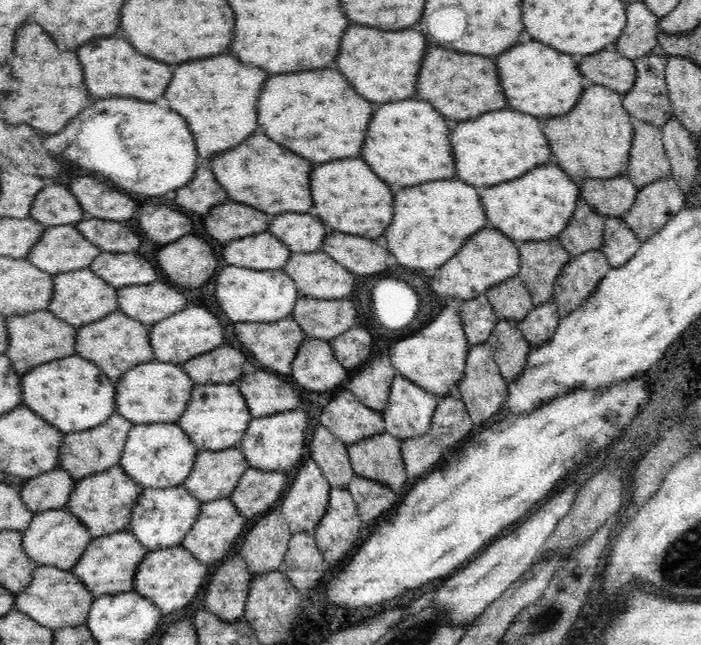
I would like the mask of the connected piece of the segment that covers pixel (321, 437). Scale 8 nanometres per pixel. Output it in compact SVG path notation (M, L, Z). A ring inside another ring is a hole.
M318 424L308 448L309 456L322 469L322 474L331 486L343 486L348 489L348 484L355 475L348 445L334 436L328 428Z

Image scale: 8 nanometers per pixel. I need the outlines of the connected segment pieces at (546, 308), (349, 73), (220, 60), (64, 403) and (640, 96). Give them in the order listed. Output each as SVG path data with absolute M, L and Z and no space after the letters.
M548 300L528 311L526 318L518 322L518 328L531 346L542 346L544 342L548 342L548 338L552 338L560 318L556 303Z
M350 26L344 32L340 54L338 54L338 70L350 80L360 96L370 102L378 102L380 106L386 102L398 102L406 98L414 99L416 94L416 78L420 74L420 62L426 54L428 42L424 34L418 30L398 30L384 32L366 26Z
M212 56L176 66L174 78L164 96L168 98L170 108L190 122L190 130L196 134L200 158L208 160L230 150L228 146L238 146L258 128L256 100L262 94L266 78L268 72L262 68L244 66L232 56Z
M76 354L34 366L20 380L22 405L64 434L94 429L117 412L112 379L98 365Z
M657 45L650 53L632 60L636 67L636 82L632 84L632 88L626 94L622 95L622 104L634 121L649 122L658 129L664 126L664 122L668 122L668 118L675 116L670 106L665 79L666 57L665 52Z

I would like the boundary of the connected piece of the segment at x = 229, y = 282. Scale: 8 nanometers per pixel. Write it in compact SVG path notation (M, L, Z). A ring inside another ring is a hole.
M227 265L217 272L216 298L222 312L234 322L276 322L290 317L299 292L283 270L254 270Z

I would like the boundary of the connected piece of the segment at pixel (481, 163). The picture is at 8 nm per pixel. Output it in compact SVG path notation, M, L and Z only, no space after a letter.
M504 109L484 113L484 116L468 122L460 122L452 130L450 145L452 157L456 161L455 179L472 187L511 182L540 164L554 161L548 138L544 138L538 117Z

